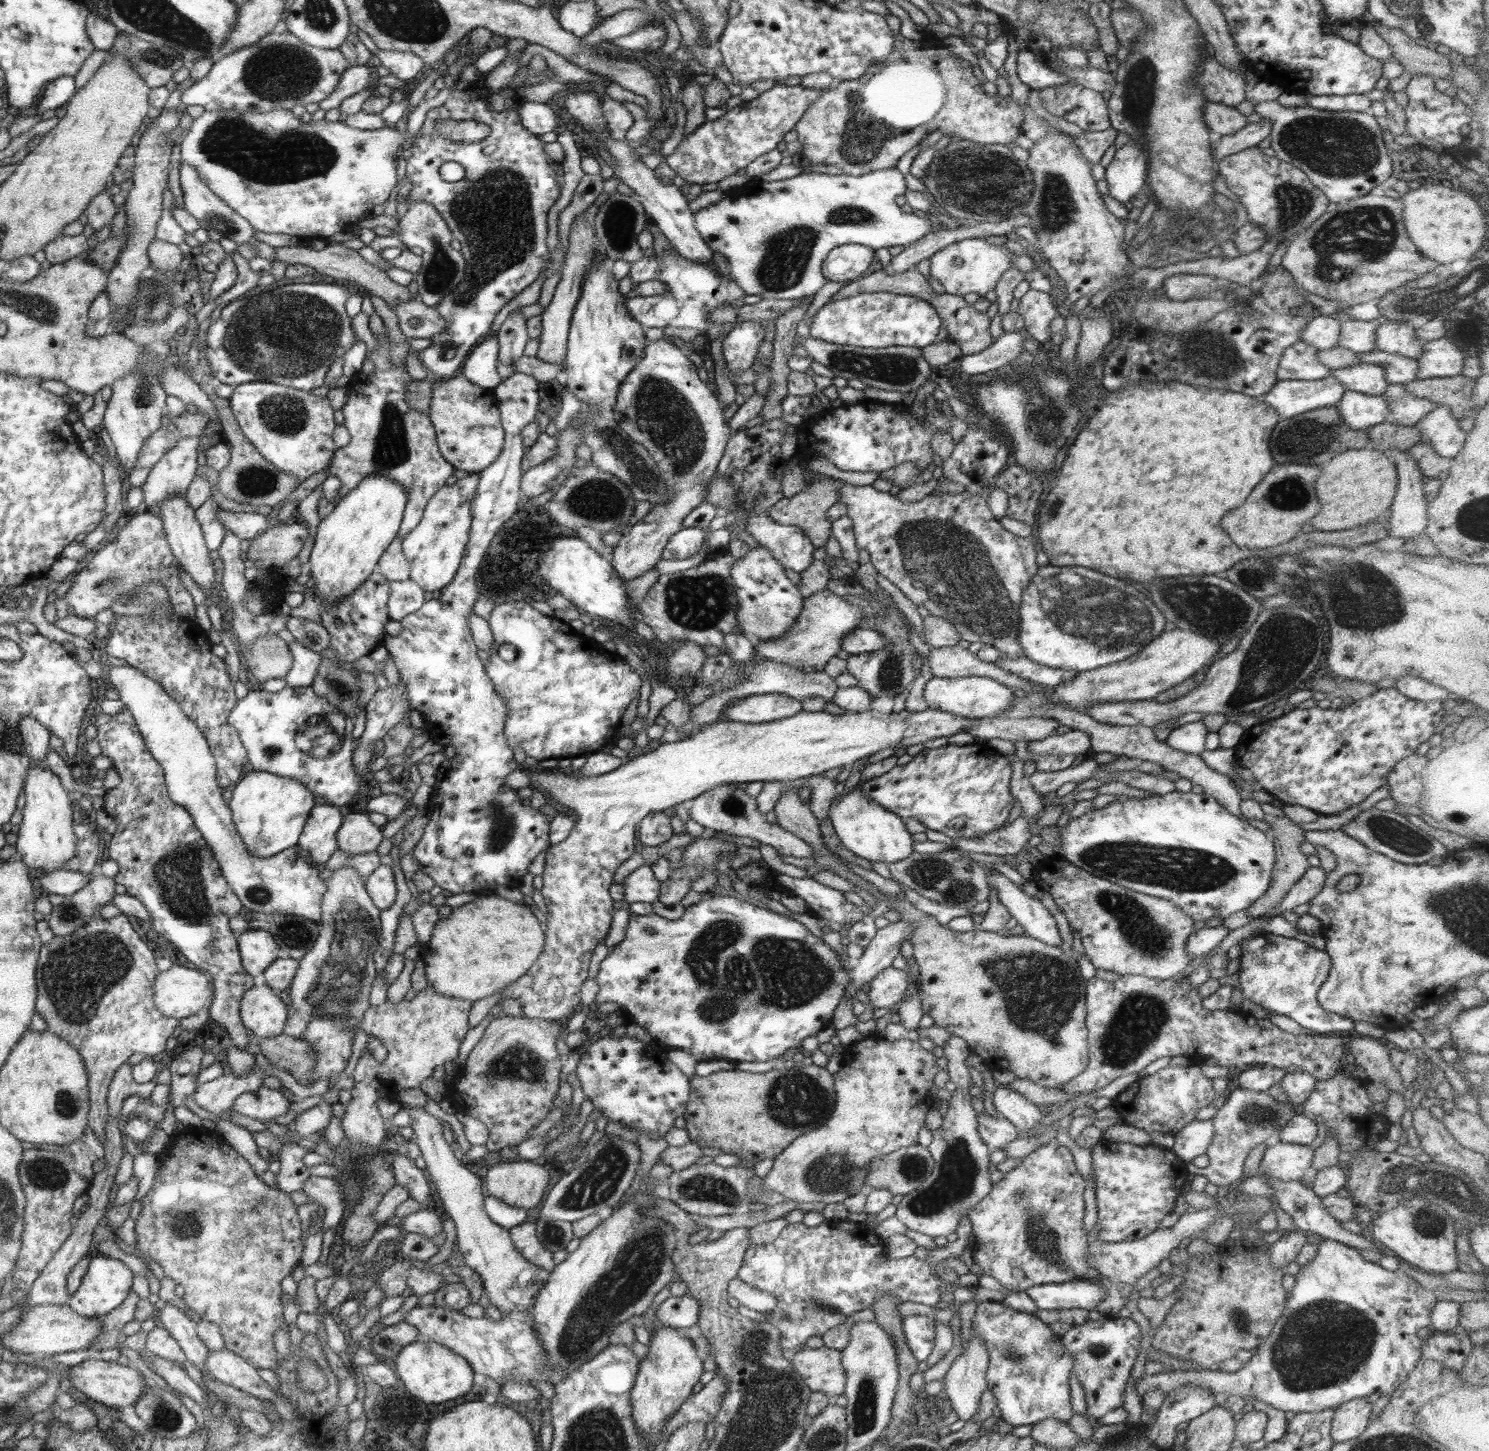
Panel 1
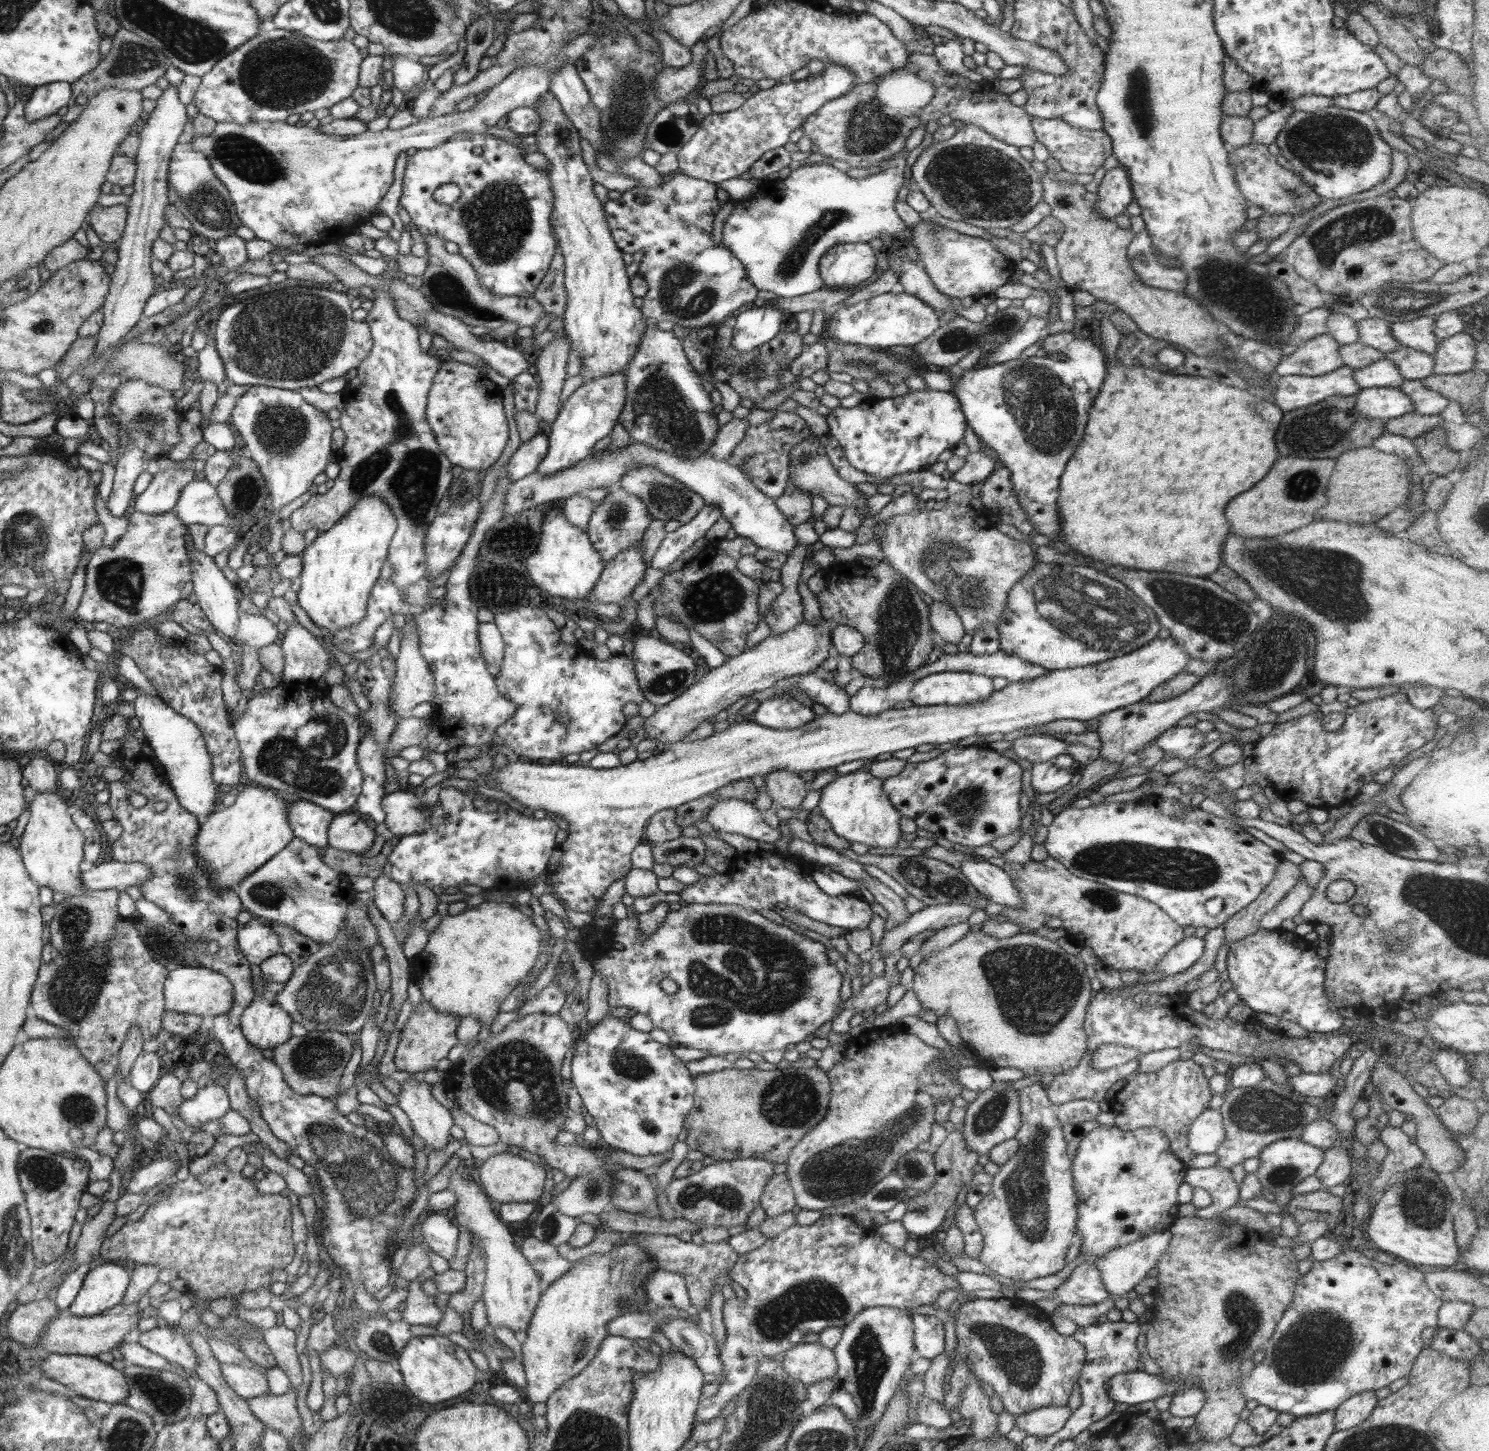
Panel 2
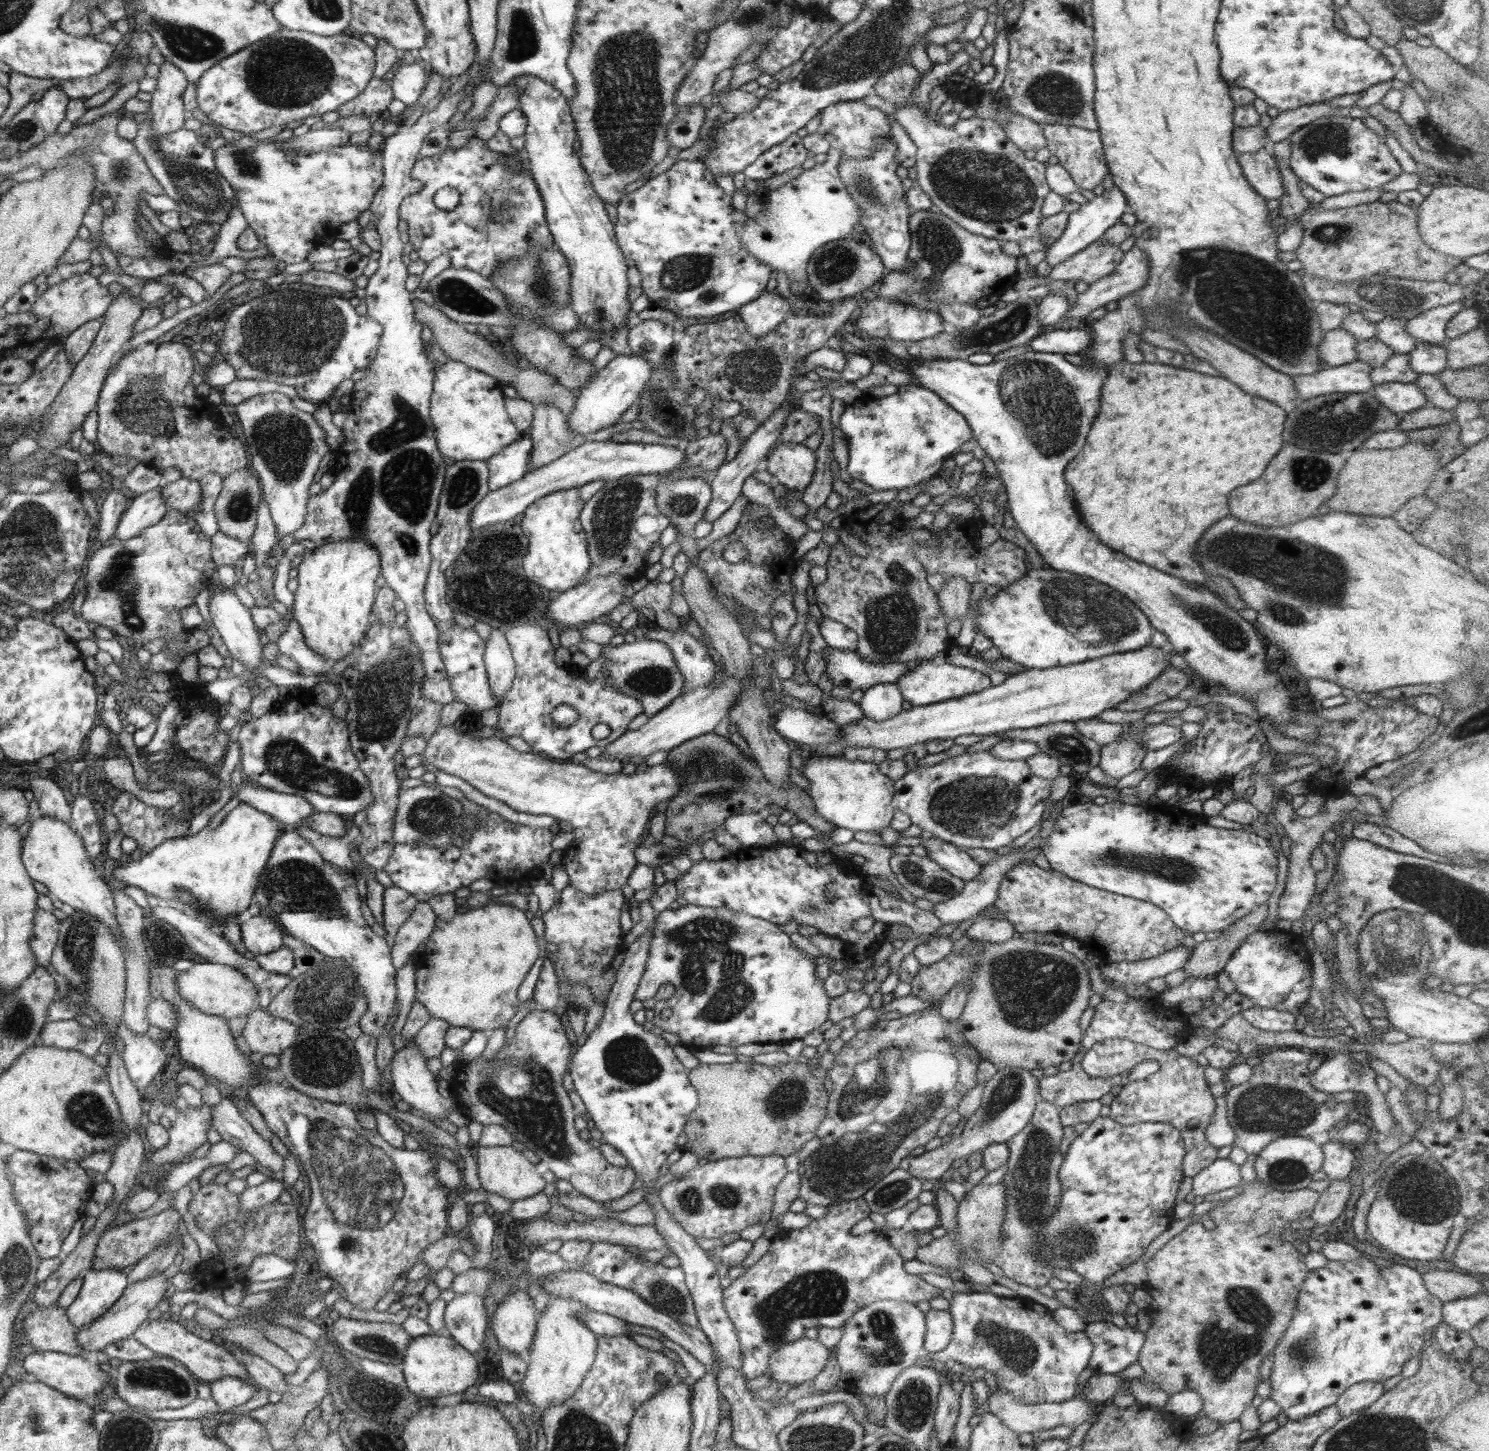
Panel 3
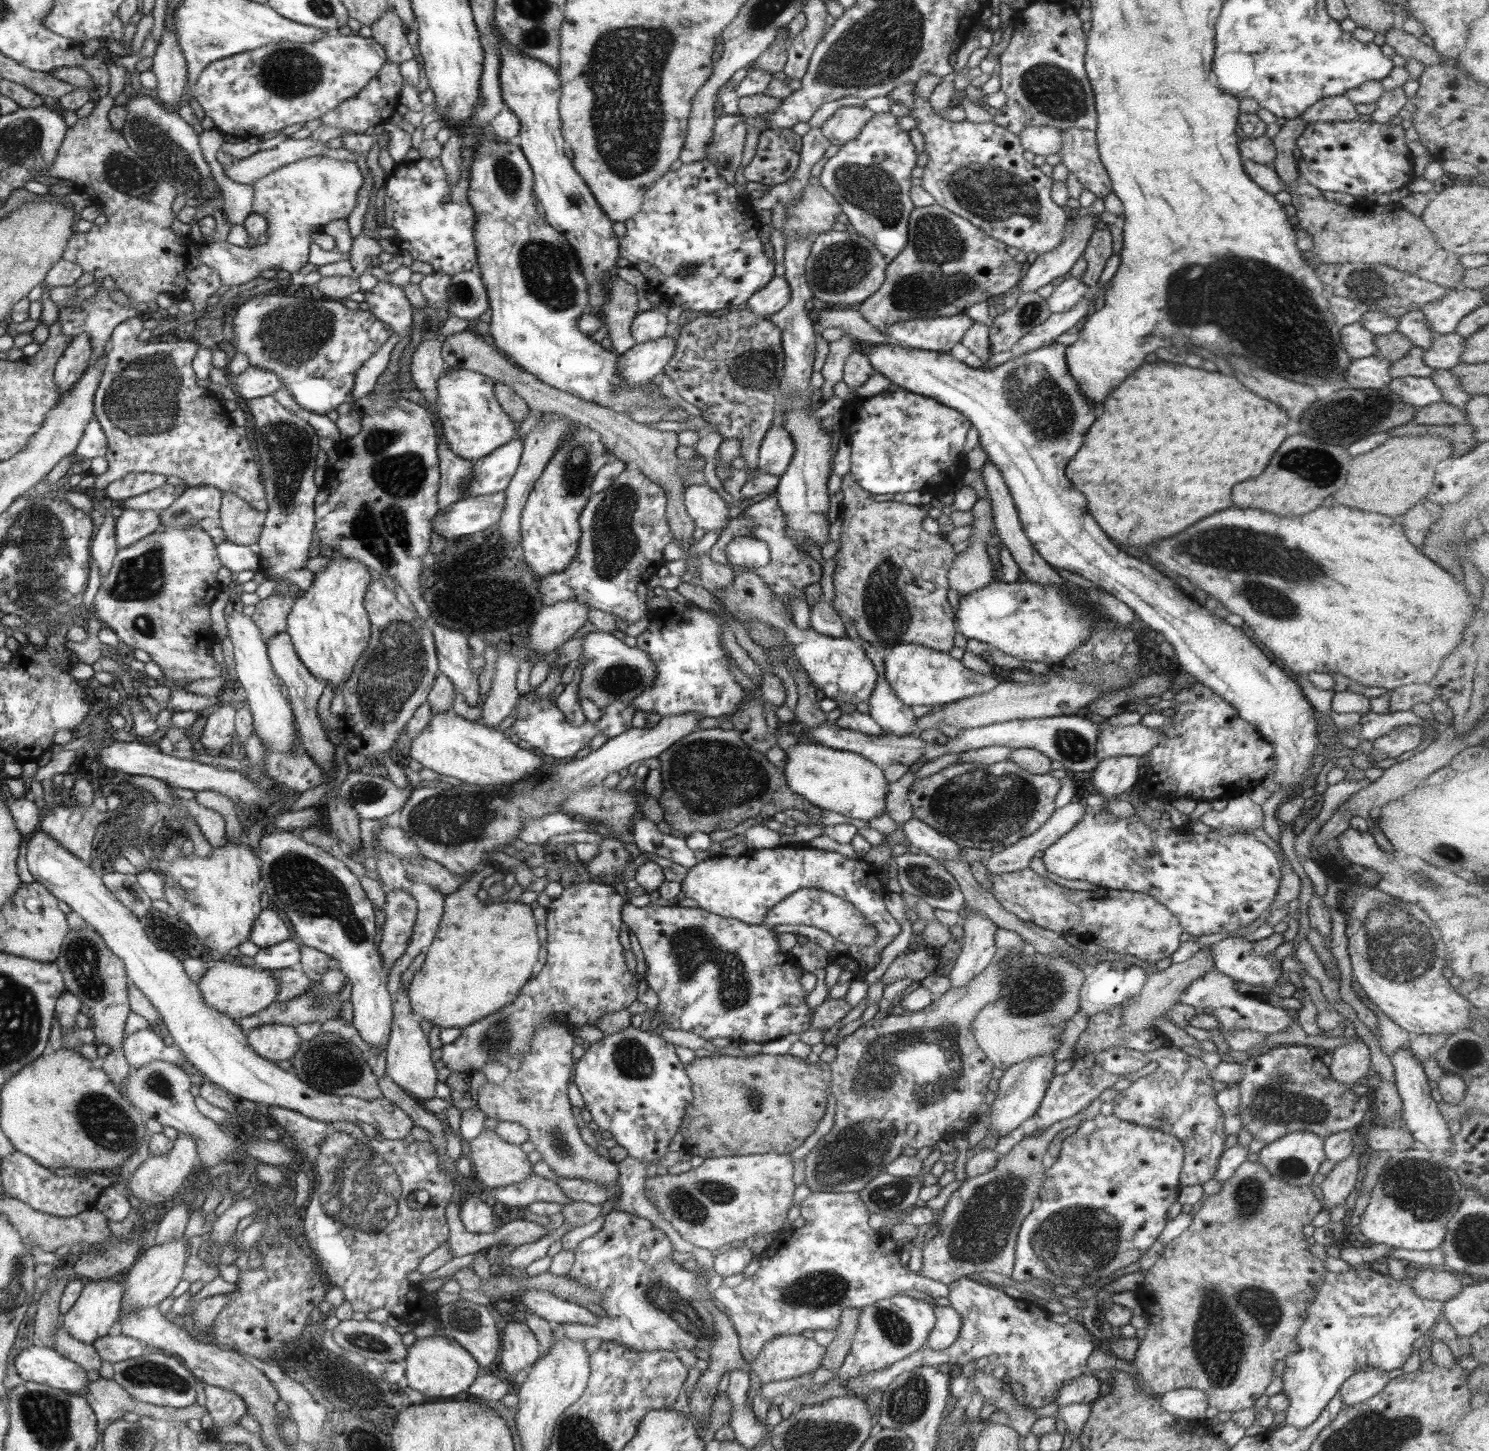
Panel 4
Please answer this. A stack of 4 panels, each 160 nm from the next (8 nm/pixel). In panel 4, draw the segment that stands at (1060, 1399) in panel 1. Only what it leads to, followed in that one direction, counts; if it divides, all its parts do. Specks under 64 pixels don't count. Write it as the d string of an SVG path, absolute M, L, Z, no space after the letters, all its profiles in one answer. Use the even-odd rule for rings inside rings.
M968 1277L952 1282L948 1289L950 1307L962 1318L960 1335L952 1346L942 1351L920 1349L887 1368L843 1380L843 1386L856 1397L864 1398L873 1390L883 1392L902 1372L910 1372L920 1366L958 1369L974 1360L996 1354L999 1364L1006 1367L1010 1382L1022 1384L1025 1403L1038 1409L1053 1402L1057 1390L1061 1389L1064 1383L1089 1372L1087 1360L1098 1347L1098 1343L1080 1322L1058 1325L1048 1319L1050 1313L1038 1304L1024 1298L1012 1298L1005 1294L1002 1288L986 1286Z

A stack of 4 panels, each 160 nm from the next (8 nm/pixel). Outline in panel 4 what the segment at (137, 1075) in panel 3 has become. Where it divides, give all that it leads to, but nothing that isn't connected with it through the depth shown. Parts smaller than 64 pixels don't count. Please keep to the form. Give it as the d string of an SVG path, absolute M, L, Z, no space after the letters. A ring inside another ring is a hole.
M141 1029L130 1034L123 1050L132 1070L141 1069L145 1064L155 1060L188 1067L185 1054L173 1044L167 1044L165 1039L154 1033L152 1029Z

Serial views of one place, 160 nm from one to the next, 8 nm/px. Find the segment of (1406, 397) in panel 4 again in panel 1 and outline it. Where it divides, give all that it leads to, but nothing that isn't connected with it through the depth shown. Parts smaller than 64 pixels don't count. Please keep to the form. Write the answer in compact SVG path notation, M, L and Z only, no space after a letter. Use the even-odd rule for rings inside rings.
M1348 390L1336 405L1342 420L1354 430L1367 430L1384 423L1391 410L1384 396L1368 396L1362 392Z

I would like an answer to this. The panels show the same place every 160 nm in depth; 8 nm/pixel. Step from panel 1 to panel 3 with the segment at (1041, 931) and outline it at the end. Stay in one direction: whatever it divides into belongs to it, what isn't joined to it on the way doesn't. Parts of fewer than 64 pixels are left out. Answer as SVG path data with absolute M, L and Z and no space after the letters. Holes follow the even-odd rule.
M922 834L922 846L928 851L928 857L950 874L961 880L970 881L980 876L982 868L965 851L958 846L939 840L938 838Z

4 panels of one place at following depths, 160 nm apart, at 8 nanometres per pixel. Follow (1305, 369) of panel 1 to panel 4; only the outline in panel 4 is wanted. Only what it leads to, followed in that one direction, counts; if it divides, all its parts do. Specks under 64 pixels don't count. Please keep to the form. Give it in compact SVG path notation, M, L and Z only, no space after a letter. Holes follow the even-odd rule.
M1360 322L1340 327L1340 341L1342 341L1343 349L1348 352L1348 356L1352 360L1377 355L1374 335L1364 329Z

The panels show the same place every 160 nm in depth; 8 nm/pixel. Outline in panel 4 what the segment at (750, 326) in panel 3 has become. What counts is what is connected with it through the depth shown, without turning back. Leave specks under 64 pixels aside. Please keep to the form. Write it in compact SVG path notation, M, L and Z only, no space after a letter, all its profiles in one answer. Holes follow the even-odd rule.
M776 275L764 288L755 292L747 301L750 311L758 317L768 318L782 310L791 299L787 278Z

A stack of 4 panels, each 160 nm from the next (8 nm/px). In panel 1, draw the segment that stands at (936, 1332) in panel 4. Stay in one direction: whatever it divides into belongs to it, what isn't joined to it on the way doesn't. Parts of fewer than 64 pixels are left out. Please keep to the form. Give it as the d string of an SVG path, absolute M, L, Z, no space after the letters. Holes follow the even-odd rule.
M932 1315L908 1316L903 1319L902 1330L906 1344L918 1363L926 1361L934 1349L934 1327Z

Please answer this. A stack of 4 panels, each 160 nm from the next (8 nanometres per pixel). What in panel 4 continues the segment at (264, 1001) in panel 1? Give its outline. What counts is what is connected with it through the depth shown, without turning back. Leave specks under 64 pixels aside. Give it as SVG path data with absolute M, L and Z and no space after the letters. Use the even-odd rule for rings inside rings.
M266 1024L253 1028L247 1032L247 1042L264 1058L271 1059L278 1063L280 1060L290 1060L294 1054L299 1052L303 1040L296 1034L295 1026L286 1026L278 1024Z

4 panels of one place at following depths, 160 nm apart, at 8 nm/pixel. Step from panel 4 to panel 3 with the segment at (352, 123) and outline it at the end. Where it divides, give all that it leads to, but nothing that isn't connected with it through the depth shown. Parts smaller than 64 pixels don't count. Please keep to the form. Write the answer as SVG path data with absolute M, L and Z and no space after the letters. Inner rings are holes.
M374 77L368 84L367 88L346 104L337 109L340 117L364 116L371 117L372 114L384 112L395 94L392 94L393 87L391 81Z

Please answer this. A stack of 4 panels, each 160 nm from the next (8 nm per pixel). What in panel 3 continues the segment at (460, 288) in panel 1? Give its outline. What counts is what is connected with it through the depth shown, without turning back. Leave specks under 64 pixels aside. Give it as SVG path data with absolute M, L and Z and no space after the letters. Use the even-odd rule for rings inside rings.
M475 134L469 138L469 141L458 150L452 150L451 148L447 148L444 152L440 154L436 154L434 156L426 156L421 160L417 160L410 171L410 176L416 180L416 182L420 182L423 184L423 187L414 194L406 197L399 206L399 216L402 220L406 220L408 223L408 231L409 234L409 242L413 246L413 250L418 252L418 258L422 260L422 262L428 263L434 258L438 258L438 256L442 256L442 254L446 254L448 258L450 258L450 266L454 268L466 268L468 270L472 270L481 274L482 276L490 278L490 276L494 276L495 270L499 269L500 265L506 265L508 261L513 261L518 257L526 257L528 253L531 253L531 250L536 247L549 247L542 246L542 244L552 244L552 235L550 234L550 226L548 225L546 219L546 206L543 202L542 193L539 190L539 187L534 179L531 177L530 170L525 168L521 168L521 170L511 170L510 163L510 155L506 155L504 153L498 153L496 150L492 150L492 146L488 146L488 142L478 138ZM441 188L455 188L460 193L460 202L456 208L452 210L445 211L444 209L438 208L436 203L433 201L434 195Z

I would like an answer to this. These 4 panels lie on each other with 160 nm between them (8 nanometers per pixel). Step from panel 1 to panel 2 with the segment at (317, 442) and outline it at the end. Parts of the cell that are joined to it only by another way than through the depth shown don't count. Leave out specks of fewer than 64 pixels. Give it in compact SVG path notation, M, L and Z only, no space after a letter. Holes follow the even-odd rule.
M252 386L238 398L229 422L268 485L269 512L278 514L276 510L300 498L314 478L325 472L332 454L332 426L326 413L304 400L300 391Z

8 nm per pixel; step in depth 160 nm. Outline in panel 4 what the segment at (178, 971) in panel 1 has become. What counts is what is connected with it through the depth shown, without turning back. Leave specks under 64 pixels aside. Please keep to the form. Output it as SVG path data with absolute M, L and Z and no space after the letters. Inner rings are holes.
M216 960L207 973L196 982L206 1001L216 1010L238 1020L259 1013L277 1001L278 979L267 969L244 966L232 960Z

